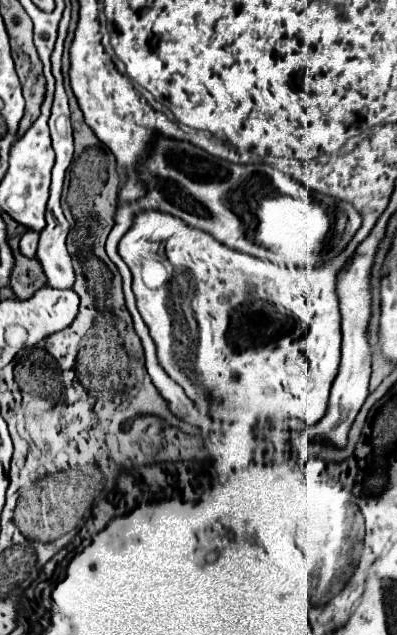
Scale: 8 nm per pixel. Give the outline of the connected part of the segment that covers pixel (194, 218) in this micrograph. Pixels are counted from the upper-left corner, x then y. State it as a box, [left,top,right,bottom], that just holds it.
[105,138,293,292]

